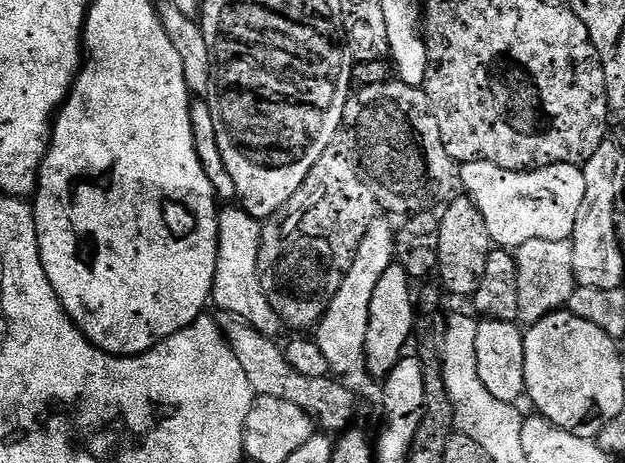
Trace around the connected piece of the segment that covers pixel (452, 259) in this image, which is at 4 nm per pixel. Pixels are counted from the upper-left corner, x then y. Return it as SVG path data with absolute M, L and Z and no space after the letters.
M455 197L445 204L440 215L440 249L438 250L437 278L442 278L441 286L451 291L454 295L472 297L476 289L480 289L480 281L484 277L484 268L488 265L488 257L492 250L488 225L484 225L484 217L480 209L469 197Z

